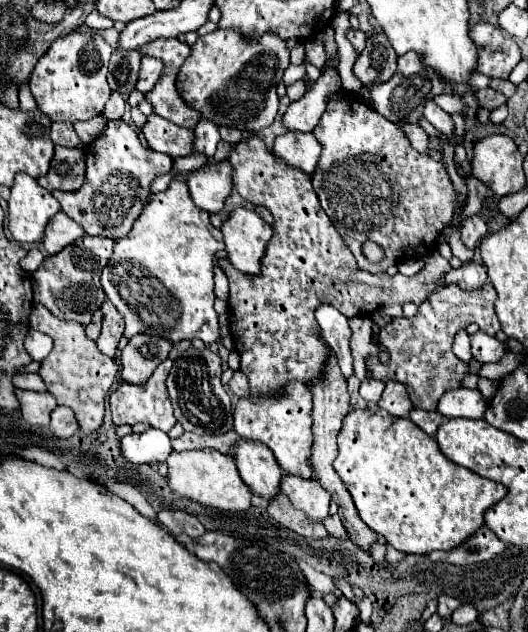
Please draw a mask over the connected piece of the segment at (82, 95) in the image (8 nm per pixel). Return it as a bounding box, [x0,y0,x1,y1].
[29,31,111,121]

